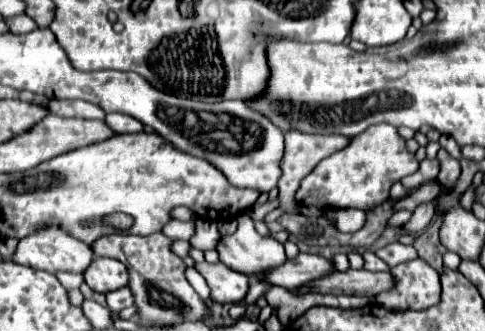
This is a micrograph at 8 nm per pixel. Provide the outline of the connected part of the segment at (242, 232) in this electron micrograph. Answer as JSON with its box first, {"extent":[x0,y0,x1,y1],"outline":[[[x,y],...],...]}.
{"extent":[216,214,286,278],"outline":[[[248,214],[238,216],[238,230],[232,236],[222,236],[216,250],[222,264],[254,278],[260,278],[262,270],[280,266],[286,260],[284,246],[270,236],[260,236]]]}

